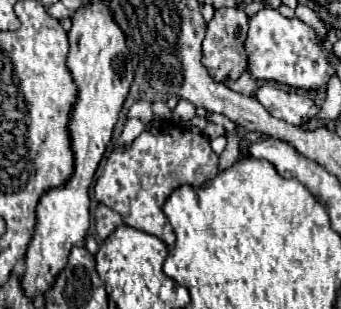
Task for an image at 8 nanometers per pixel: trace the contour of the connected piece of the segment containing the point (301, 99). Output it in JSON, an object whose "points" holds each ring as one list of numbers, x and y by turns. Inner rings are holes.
{"points":[[262,85,254,91,254,99,260,101,262,107,270,111,270,115,292,125,300,125,302,121,318,113,318,107,310,97,300,95,298,91,286,89,286,87]]}

